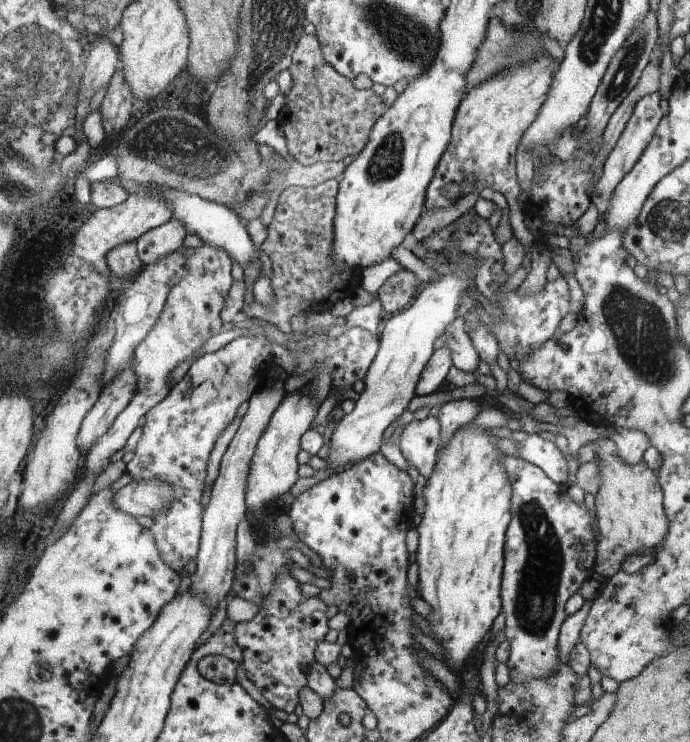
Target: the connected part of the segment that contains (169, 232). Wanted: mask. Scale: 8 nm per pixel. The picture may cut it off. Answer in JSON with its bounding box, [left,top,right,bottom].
[136,218,188,266]

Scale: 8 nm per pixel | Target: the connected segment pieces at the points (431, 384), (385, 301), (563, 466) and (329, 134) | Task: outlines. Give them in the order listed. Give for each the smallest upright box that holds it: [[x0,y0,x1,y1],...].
[[416,344,453,396],[378,268,422,314],[516,434,572,485],[277,34,388,164]]

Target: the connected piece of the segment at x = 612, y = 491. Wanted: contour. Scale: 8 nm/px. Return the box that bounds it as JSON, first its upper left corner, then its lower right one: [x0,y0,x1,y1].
[593,438,669,578]

